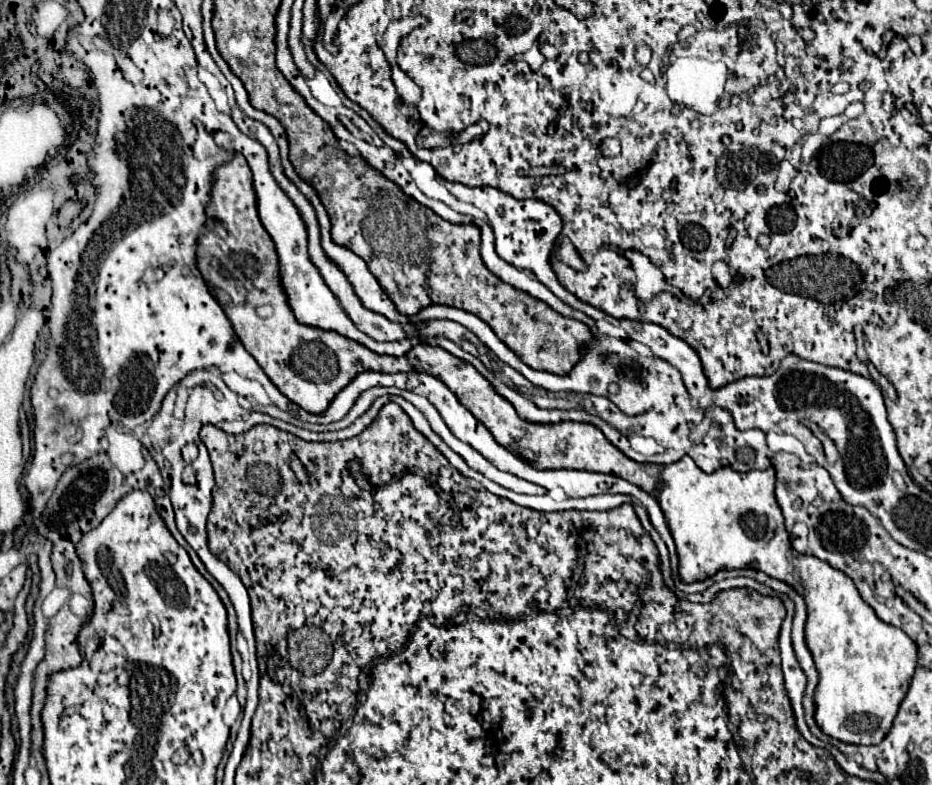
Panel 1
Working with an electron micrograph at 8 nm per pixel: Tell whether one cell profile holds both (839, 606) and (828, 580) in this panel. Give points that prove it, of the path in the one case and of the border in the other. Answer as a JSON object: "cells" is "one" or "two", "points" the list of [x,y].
{"cells":"one","points":[[838,607],[826,594]]}

